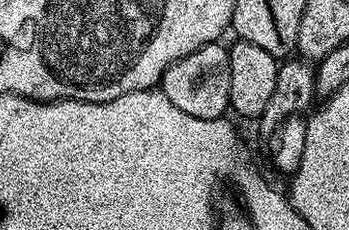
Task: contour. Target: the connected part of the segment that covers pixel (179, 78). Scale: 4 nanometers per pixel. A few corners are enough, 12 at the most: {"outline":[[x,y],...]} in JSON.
{"outline":[[206,44],[165,70],[161,91],[193,118],[228,115],[229,48]]}

